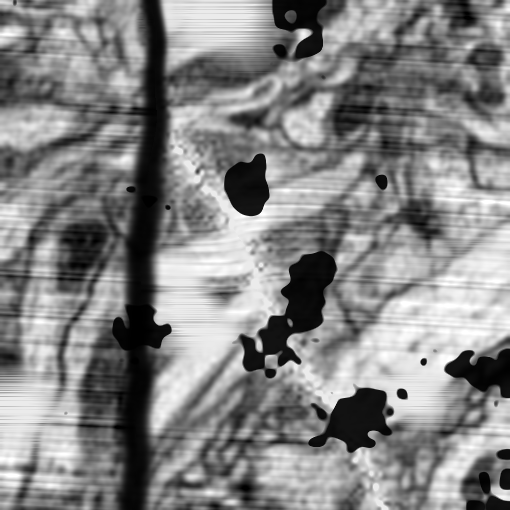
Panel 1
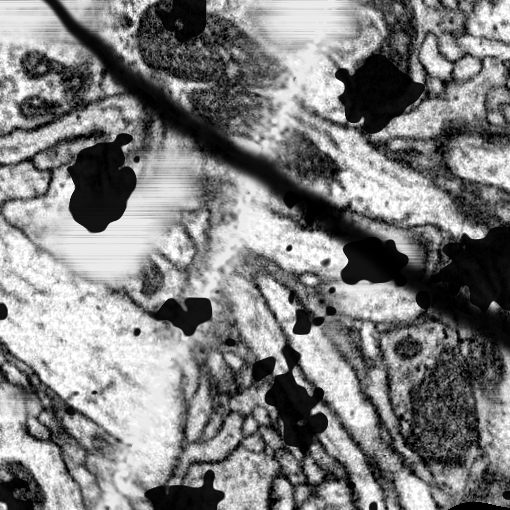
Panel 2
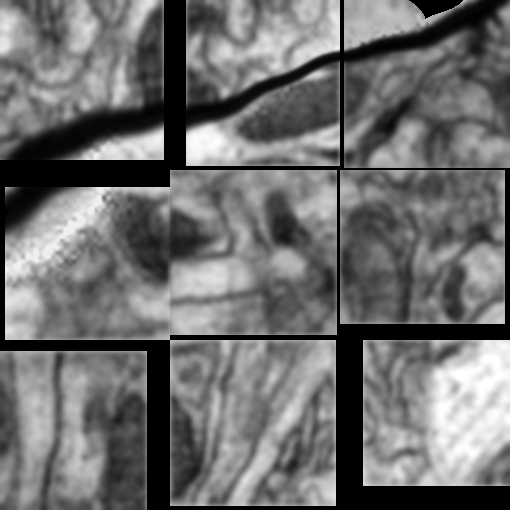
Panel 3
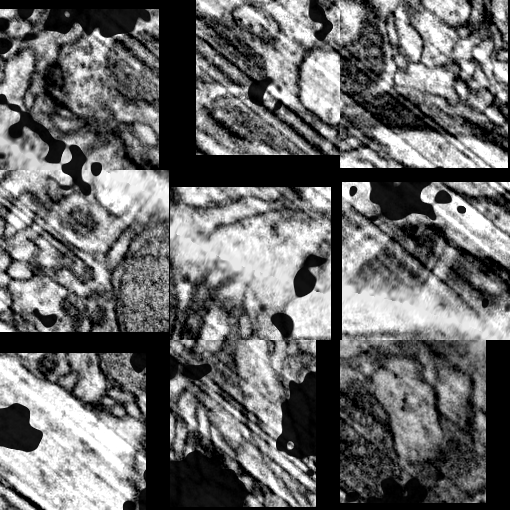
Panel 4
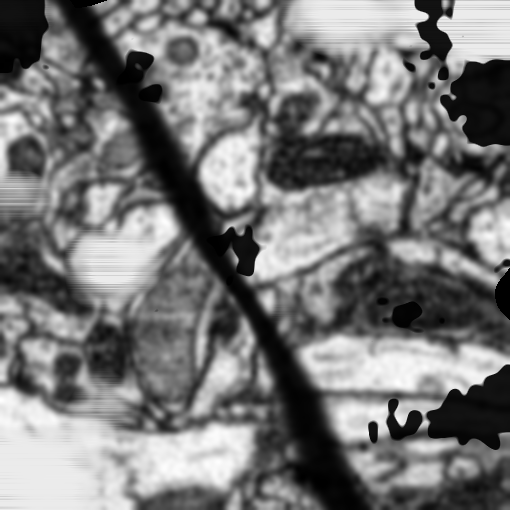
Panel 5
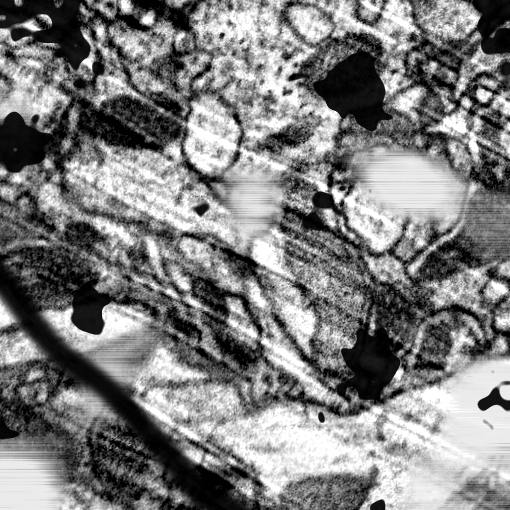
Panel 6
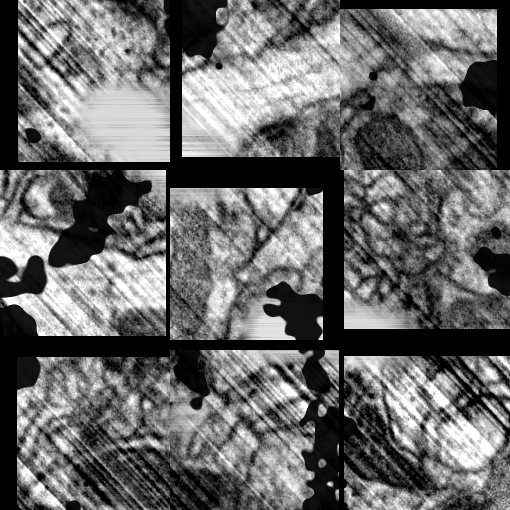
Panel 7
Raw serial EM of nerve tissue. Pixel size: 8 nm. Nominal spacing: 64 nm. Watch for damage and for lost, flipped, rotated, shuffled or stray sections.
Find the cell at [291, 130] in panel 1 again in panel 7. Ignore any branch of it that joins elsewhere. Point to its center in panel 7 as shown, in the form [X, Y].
[467, 442]

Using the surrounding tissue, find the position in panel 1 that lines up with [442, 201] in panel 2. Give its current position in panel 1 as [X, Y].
[103, 158]

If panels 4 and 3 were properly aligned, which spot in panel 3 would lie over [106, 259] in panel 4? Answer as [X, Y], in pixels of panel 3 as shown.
[415, 227]

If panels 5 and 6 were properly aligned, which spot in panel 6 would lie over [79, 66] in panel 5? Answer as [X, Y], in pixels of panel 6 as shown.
[438, 41]

